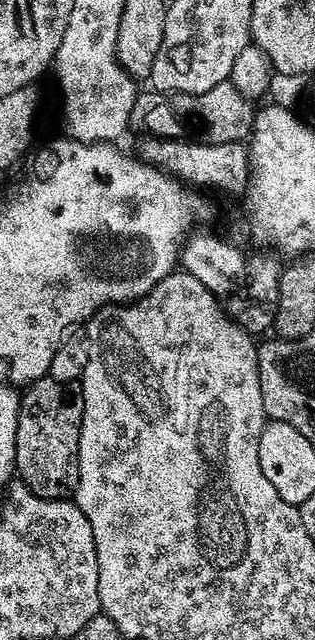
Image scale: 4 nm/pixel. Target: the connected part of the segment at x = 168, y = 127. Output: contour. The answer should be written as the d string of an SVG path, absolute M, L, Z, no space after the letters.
M225 82L206 90L197 96L169 99L167 95L155 90L137 95L132 116L131 127L145 128L152 138L180 138L184 134L184 124L192 124L196 132L201 132L203 139L210 144L238 144L249 139L254 119L254 108L244 96L238 95L231 82Z

